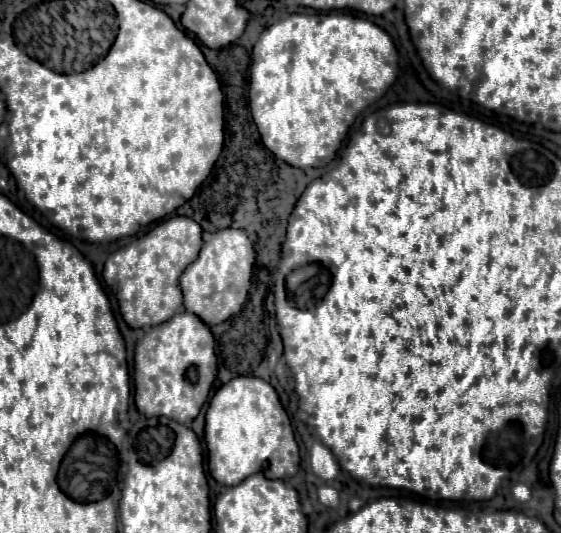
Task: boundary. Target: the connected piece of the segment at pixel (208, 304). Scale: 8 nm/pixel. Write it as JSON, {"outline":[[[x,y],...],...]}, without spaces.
{"outline":[[[219,229],[211,237],[213,239],[203,245],[199,257],[183,271],[181,291],[185,311],[199,315],[207,325],[219,325],[245,305],[257,253],[243,229]]]}

